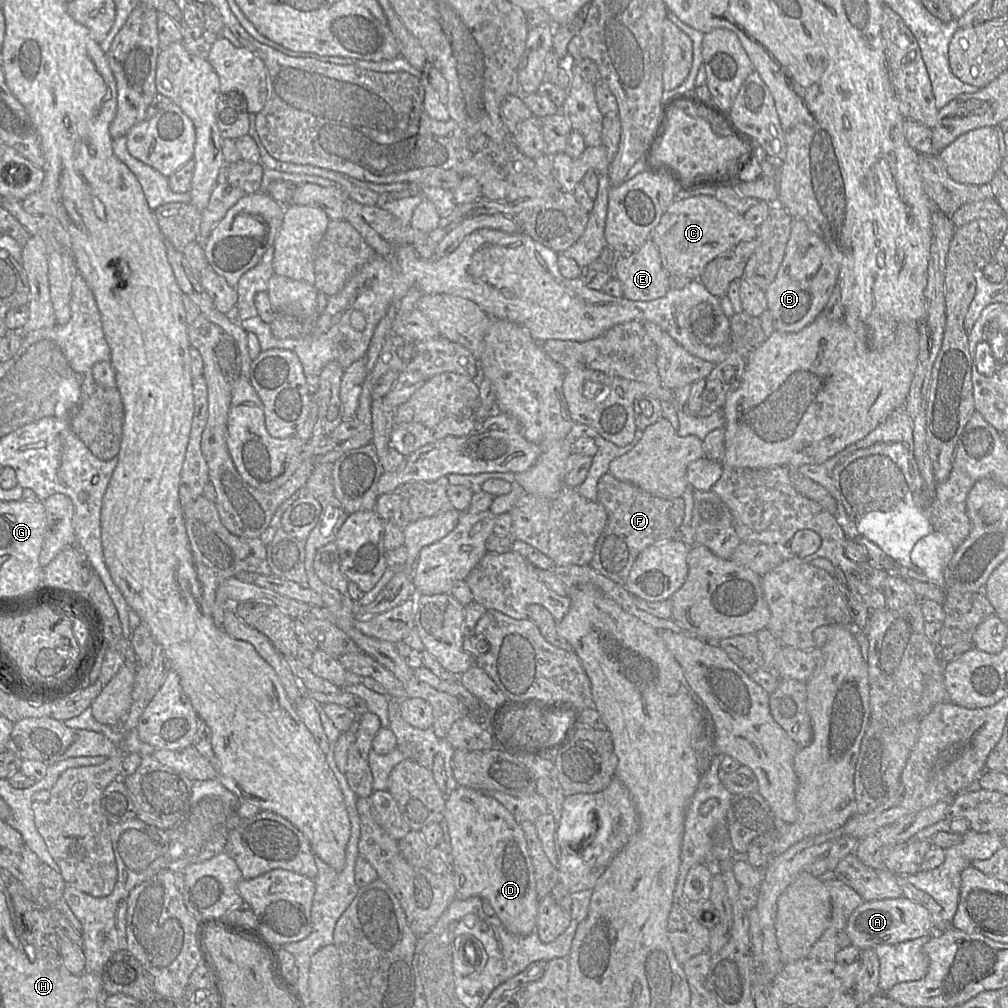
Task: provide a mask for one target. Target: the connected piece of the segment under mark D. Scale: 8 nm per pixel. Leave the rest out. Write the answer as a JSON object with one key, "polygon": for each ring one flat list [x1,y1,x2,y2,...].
{"polygon":[[459,786,446,796,444,820,453,855,450,871,455,884,455,898,466,900,478,896,487,899,507,931,513,935,526,936,535,931,539,907,535,871,523,830,514,816,495,798,479,790]]}

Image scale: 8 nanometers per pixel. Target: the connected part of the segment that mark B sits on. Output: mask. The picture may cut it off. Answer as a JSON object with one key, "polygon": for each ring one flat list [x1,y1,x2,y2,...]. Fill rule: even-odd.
{"polygon":[[792,218,791,233,785,255,773,282,765,290,767,310,771,313,776,331,796,333,811,324,824,309,838,283,839,266,834,260,828,245,800,218]]}

